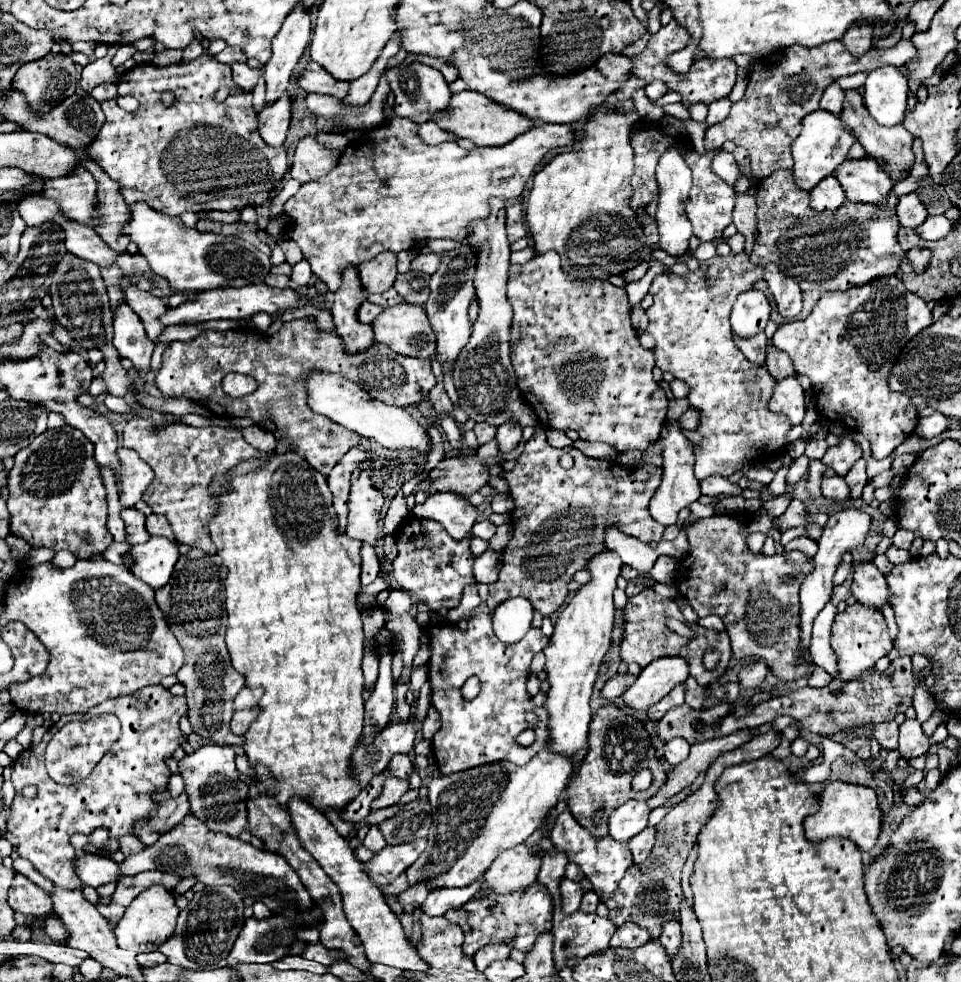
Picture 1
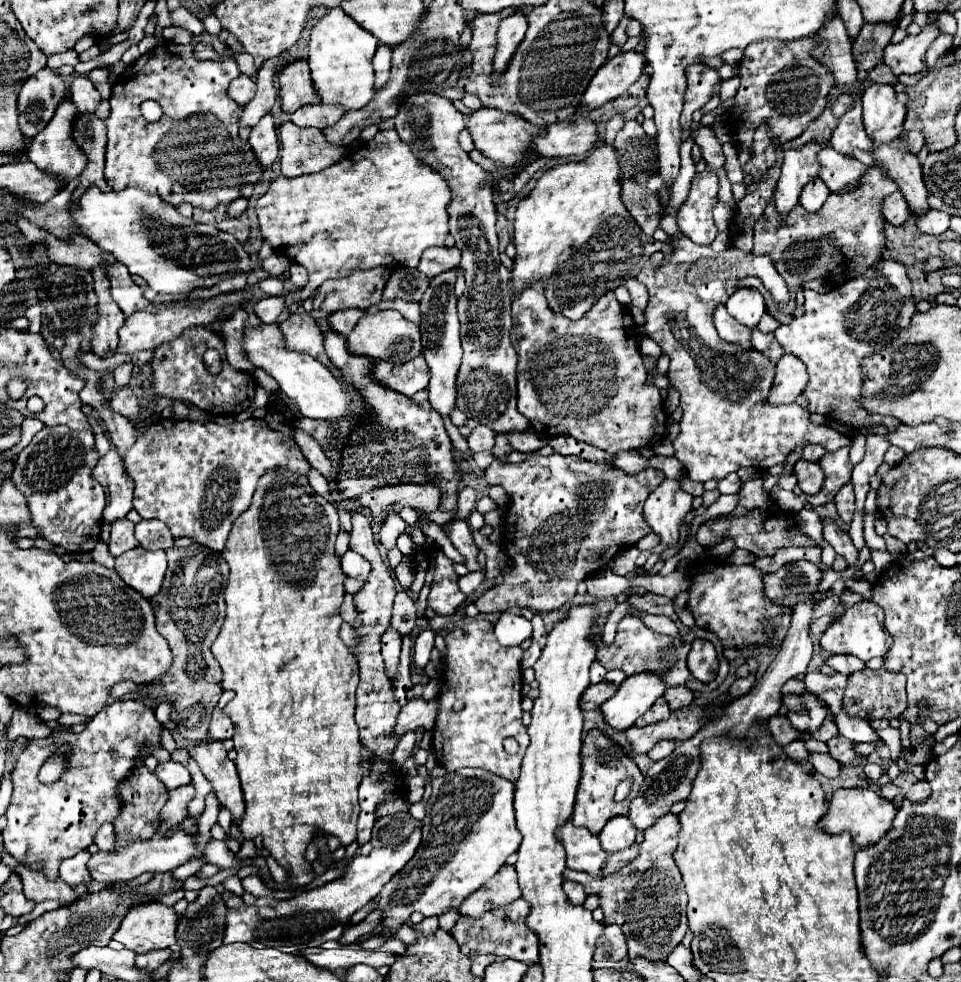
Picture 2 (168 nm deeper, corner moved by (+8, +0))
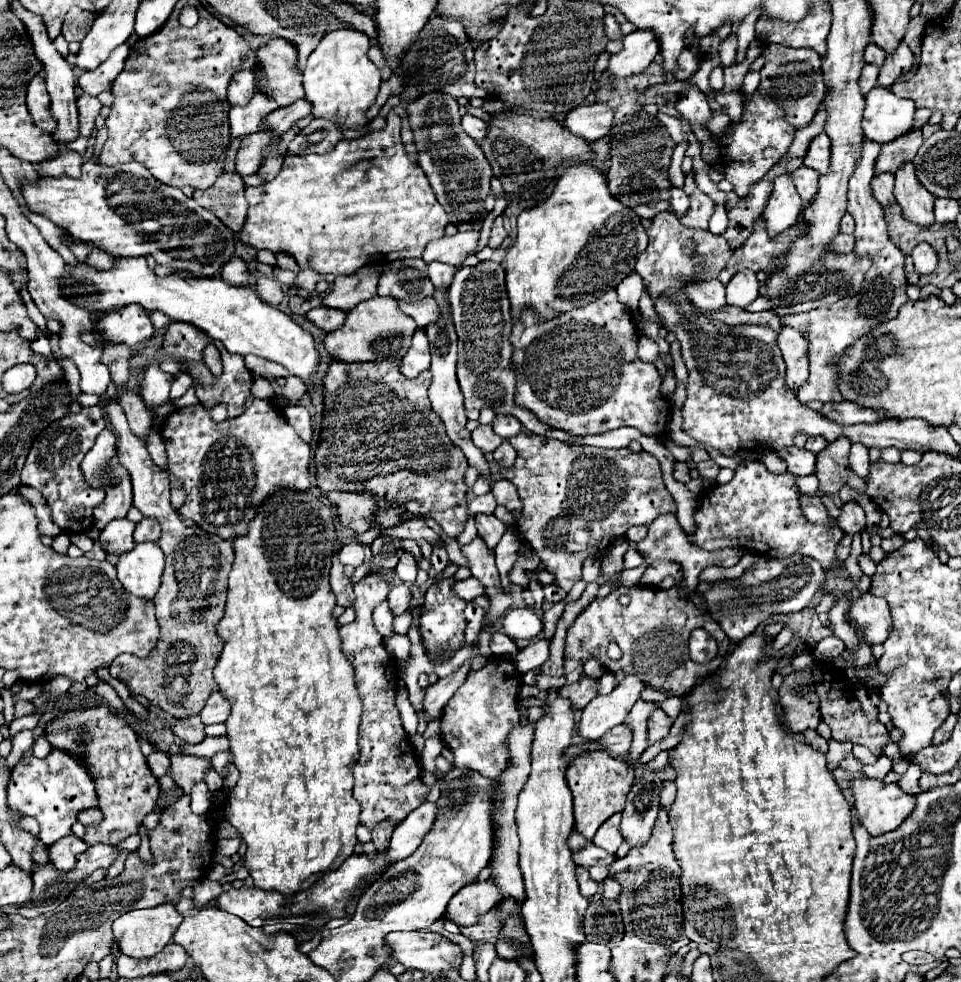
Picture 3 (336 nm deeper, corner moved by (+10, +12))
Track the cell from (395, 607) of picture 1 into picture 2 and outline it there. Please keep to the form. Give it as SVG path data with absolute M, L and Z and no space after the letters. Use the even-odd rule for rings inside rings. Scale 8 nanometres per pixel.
M403 590L397 592L395 604L393 604L391 626L397 628L401 636L405 636L405 634L409 634L413 630L415 620L417 620L417 604L415 604L415 600Z

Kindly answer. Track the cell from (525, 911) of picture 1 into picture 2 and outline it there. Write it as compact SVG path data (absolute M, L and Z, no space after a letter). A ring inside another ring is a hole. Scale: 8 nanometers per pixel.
M519 898L519 900L515 900L515 904L493 908L491 912L485 912L481 918L467 920L467 916L461 916L459 922L455 924L451 936L457 940L463 954L507 956L513 960L521 960L527 966L533 966L533 964L539 964L539 938L537 938L537 934L533 934L527 928L527 924L525 924L527 914L529 914L529 904L523 898Z

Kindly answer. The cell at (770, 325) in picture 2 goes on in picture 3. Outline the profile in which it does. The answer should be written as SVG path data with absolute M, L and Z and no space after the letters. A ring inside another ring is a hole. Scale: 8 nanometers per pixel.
M839 232L833 239L833 243L828 247L828 251L847 254L853 251L854 245L855 238L853 235Z

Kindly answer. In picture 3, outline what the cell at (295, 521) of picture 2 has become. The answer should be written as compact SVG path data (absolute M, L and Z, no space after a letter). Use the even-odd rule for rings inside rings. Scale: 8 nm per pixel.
M277 488L269 498L263 500L253 520L247 522L247 534L235 536L233 540L235 560L229 572L229 590L227 590L227 604L221 622L217 624L217 636L223 640L223 652L217 660L213 670L215 682L223 696L231 702L231 716L227 718L227 738L231 744L233 762L239 768L239 782L235 790L229 794L229 806L225 808L227 820L237 828L247 844L245 852L245 866L255 880L257 888L277 890L281 894L293 894L299 890L309 888L321 874L339 868L347 856L353 854L357 844L355 828L359 824L359 804L353 798L353 764L359 756L359 718L361 718L361 700L355 688L355 674L353 666L345 658L339 640L339 624L333 616L333 608L337 606L335 594L329 586L329 568L331 568L331 554L335 550L335 512L327 506L319 496L311 490L293 490L293 488Z

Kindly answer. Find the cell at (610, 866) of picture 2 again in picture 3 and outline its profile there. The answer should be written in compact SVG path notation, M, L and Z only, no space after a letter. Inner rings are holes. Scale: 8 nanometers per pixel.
M589 844L589 848L583 848L581 852L573 854L575 864L585 866L585 868L589 868L589 866L611 866L615 862L615 858L617 858L615 854L605 852L603 848L597 848L595 844Z

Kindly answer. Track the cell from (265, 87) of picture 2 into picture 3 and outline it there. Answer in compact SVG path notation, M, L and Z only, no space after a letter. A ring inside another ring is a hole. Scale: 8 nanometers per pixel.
M255 94L245 106L231 106L231 136L247 136L249 132L257 132L261 122L269 112L273 112L277 104L267 94Z

